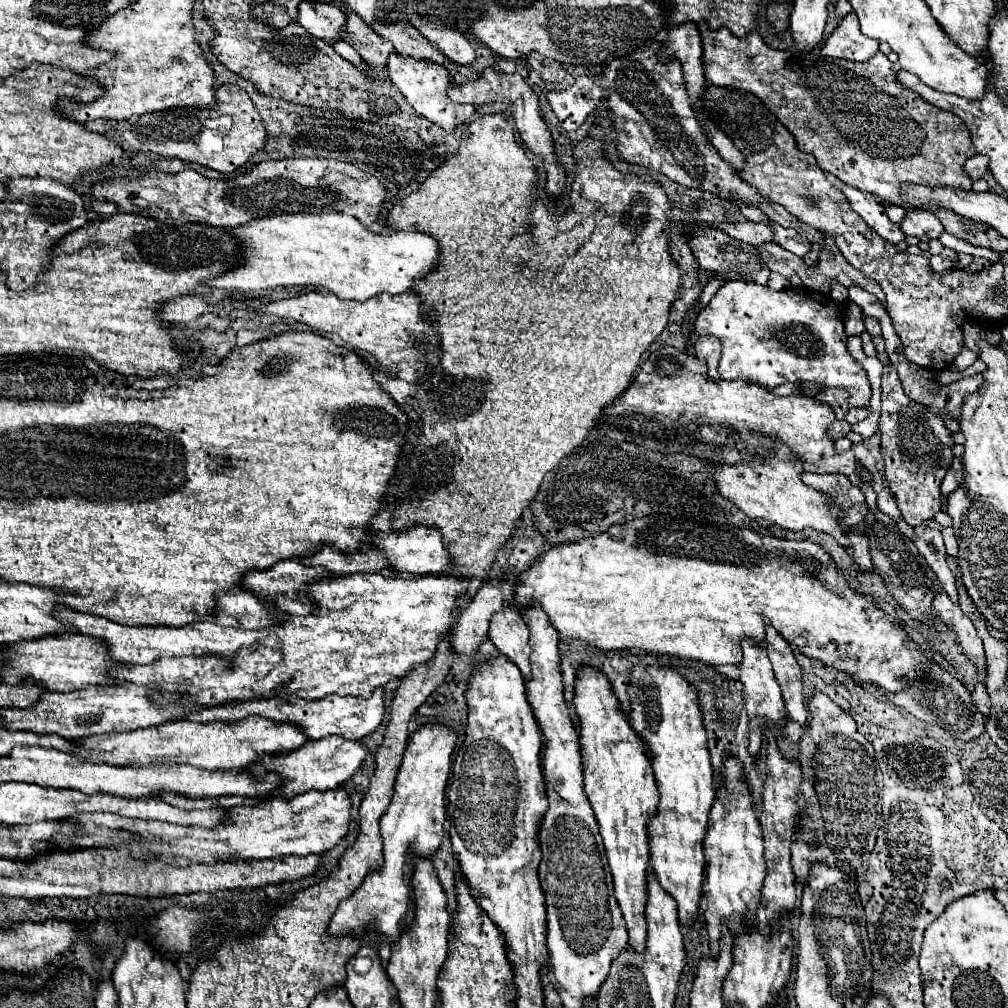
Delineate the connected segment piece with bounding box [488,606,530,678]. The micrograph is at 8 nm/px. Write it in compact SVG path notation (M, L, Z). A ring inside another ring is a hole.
M506 606L504 612L496 612L490 618L488 638L494 646L508 656L522 672L522 676L530 678L530 664L528 664L528 626L518 614L518 610Z

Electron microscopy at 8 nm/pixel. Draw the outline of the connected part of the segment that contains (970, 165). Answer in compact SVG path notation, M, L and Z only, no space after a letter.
M982 154L972 156L972 158L966 162L966 170L968 170L968 174L970 174L972 180L980 180L980 178L986 174L986 170L988 170L988 158L982 156Z

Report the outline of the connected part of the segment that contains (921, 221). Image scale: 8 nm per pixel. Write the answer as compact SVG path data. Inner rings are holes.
M930 210L908 212L900 228L904 230L906 236L918 236L918 238L938 238L944 232L942 222Z

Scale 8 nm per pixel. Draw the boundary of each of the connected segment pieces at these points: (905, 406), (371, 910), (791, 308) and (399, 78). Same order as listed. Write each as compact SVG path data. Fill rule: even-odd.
M884 370L882 374L882 416L880 416L880 432L882 432L882 456L886 464L886 478L890 492L896 498L896 504L902 512L902 518L910 526L918 526L926 520L932 520L942 510L940 500L940 484L950 470L954 458L954 438L952 432L930 414L924 406L910 402L906 396L896 394L902 390L896 370Z
M424 724L420 726L406 744L406 750L402 754L402 762L400 762L400 770L396 776L396 784L394 784L394 796L392 802L388 806L388 812L380 818L380 836L382 836L382 852L384 852L384 866L378 872L370 872L362 886L346 900L342 900L338 904L338 910L330 922L330 936L340 936L340 934L356 934L362 938L372 938L368 940L376 950L380 950L380 942L376 938L380 938L380 934L388 936L390 942L398 940L400 934L406 930L406 926L410 926L412 918L414 918L414 898L412 898L412 890L410 890L410 880L412 880L412 872L414 872L414 856L422 856L428 858L436 852L436 848L442 842L442 834L444 834L444 796L446 796L446 782L448 782L448 774L450 774L450 756L454 752L456 746L456 732L444 724ZM368 924L374 924L376 928L372 932L366 930Z
M728 280L710 300L710 304L698 314L696 318L696 334L698 336L716 336L722 344L722 356L720 356L720 364L718 364L718 372L724 380L738 380L738 378L754 378L770 388L776 388L784 382L792 382L792 384L802 384L802 382L816 382L824 388L844 388L848 392L848 408L868 408L870 396L872 396L872 386L866 378L866 372L862 370L862 366L850 356L848 348L846 348L846 334L844 334L844 322L842 322L842 310L840 306L828 298L826 294L818 294L816 290L806 290L806 286L790 286L784 288L780 292L768 288L768 286L760 286L754 282L740 282L740 280Z
M392 54L390 62L388 62L388 76L390 80L398 86L398 90L406 96L406 100L410 102L410 106L424 118L428 118L430 122L434 122L436 126L440 126L446 132L454 132L460 124L466 124L468 118L476 112L474 106L470 104L456 104L450 102L448 98L448 88L454 86L454 82L450 80L450 74L446 68L432 64L432 62L424 62L424 60L414 60L414 58L404 58L400 54Z

